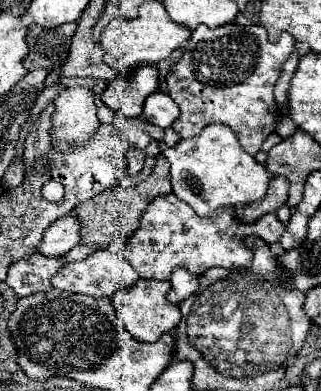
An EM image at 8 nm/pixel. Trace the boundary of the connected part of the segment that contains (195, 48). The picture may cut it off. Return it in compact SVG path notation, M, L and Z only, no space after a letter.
M229 23L229 25L215 27L215 29L207 25L199 25L189 37L189 41L185 43L185 53L181 61L175 67L171 67L171 71L165 77L169 95L181 109L179 119L171 125L173 131L177 131L181 139L189 139L189 137L199 135L203 127L207 127L209 123L223 123L233 129L233 133L241 141L241 147L249 155L257 155L263 141L275 131L275 125L279 119L279 109L273 97L273 87L281 73L283 63L293 51L293 43L295 39L289 33L283 33L275 43L271 43L267 39L267 31L263 25L243 27L237 23Z

